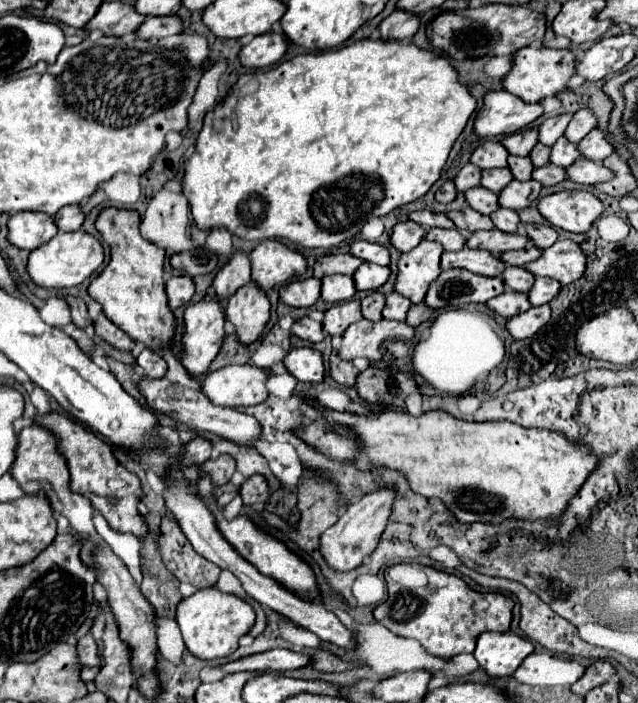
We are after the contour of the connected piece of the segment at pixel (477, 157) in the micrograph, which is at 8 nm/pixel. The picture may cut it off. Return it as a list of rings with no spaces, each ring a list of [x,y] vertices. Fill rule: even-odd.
[[[500,141],[482,143],[470,157],[470,161],[474,165],[478,165],[480,169],[506,167],[506,159],[508,159],[508,151],[506,151],[506,147],[502,147]]]

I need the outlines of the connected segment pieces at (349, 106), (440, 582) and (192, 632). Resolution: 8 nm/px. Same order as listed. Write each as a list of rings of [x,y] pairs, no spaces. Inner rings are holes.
[[[362,39],[338,51],[324,51],[316,55],[298,55],[280,63],[278,67],[262,73],[246,73],[238,79],[232,91],[204,117],[204,127],[196,139],[196,153],[184,163],[184,179],[182,179],[182,193],[190,203],[192,217],[198,229],[226,229],[232,235],[248,241],[262,241],[262,239],[276,239],[294,243],[296,247],[322,247],[330,249],[348,241],[356,235],[362,223],[370,217],[382,217],[396,207],[402,207],[410,201],[422,197],[440,177],[440,171],[448,159],[448,153],[462,133],[468,117],[472,115],[476,101],[470,97],[468,89],[458,83],[456,71],[448,65],[446,59],[434,57],[432,51],[422,51],[416,45],[404,45],[398,41],[380,41],[380,39]],[[214,119],[224,121],[224,129],[220,133],[212,133],[210,123]]]
[[[410,565],[426,575],[424,585],[414,585],[392,575],[392,567],[386,569],[388,599],[374,607],[374,619],[402,637],[412,637],[434,657],[450,659],[458,653],[472,653],[478,635],[484,631],[508,631],[512,621],[514,601],[502,593],[480,593],[470,589],[460,577],[436,571],[432,567]]]
[[[212,585],[196,591],[190,597],[184,597],[178,603],[176,621],[180,625],[184,643],[192,655],[196,655],[198,659],[218,659],[228,657],[236,651],[238,639],[246,635],[256,623],[256,611],[238,595],[224,593]]]

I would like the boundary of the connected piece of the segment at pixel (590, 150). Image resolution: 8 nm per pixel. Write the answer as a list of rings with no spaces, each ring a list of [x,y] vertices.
[[[592,129],[580,143],[578,149],[584,157],[592,159],[592,161],[604,161],[606,157],[610,157],[614,153],[614,145],[608,141],[606,133],[600,129]]]

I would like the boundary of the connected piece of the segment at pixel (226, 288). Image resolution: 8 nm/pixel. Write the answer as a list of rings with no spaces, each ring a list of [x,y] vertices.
[[[236,251],[214,277],[216,299],[226,303],[230,295],[234,295],[234,291],[238,291],[246,281],[250,281],[250,259],[246,253]]]

